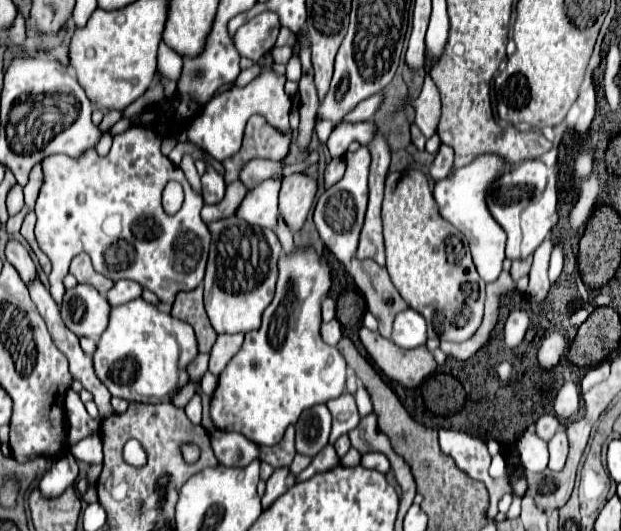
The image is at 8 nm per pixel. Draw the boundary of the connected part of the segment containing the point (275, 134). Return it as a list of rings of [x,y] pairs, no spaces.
[[[253,116],[247,122],[241,150],[223,162],[227,170],[225,182],[233,182],[237,178],[241,164],[253,158],[281,160],[287,156],[287,150],[289,150],[289,134],[273,128],[267,120],[263,120],[263,116]]]

